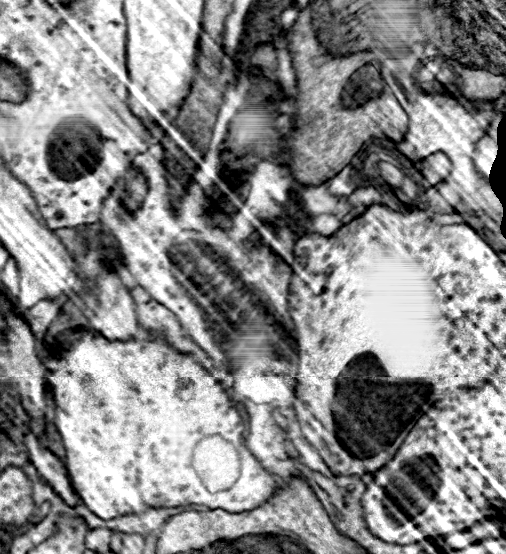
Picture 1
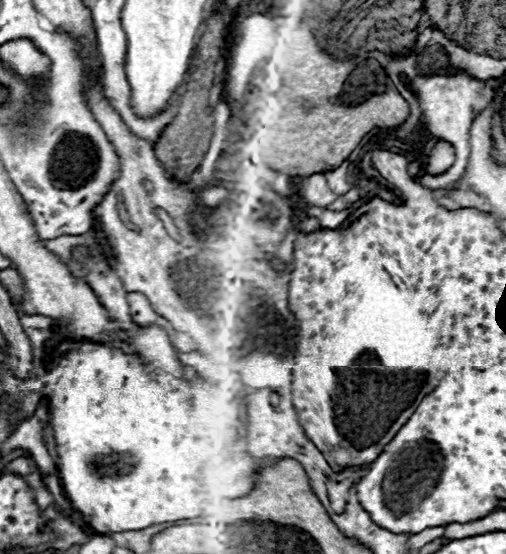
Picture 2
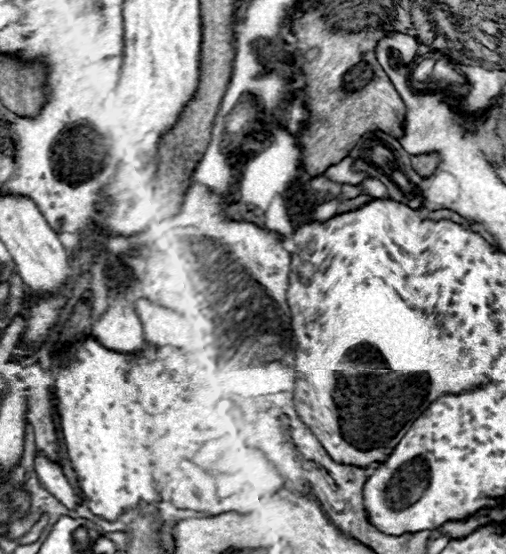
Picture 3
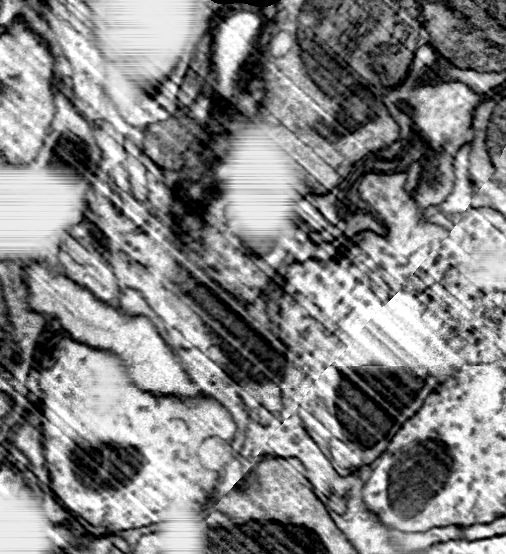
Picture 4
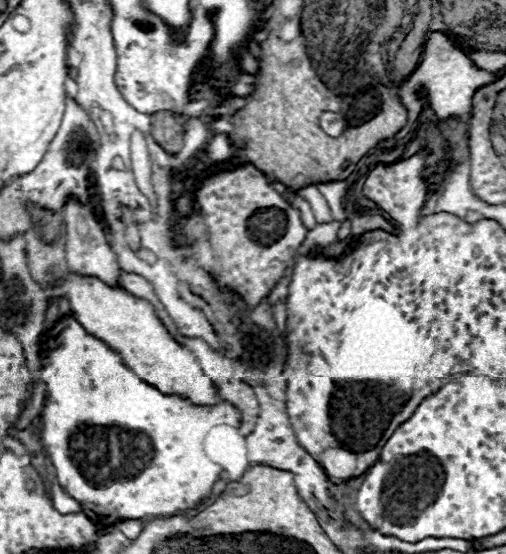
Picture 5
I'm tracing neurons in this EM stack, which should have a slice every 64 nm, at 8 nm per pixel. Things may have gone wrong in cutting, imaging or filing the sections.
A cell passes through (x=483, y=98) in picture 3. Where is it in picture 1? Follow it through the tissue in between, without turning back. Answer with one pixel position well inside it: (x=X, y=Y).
(x=482, y=85)

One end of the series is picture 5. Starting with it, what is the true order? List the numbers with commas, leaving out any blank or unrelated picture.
5, 4, 2, 1, 3

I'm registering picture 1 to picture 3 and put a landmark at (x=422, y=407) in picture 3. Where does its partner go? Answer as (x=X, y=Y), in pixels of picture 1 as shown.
(x=425, y=414)

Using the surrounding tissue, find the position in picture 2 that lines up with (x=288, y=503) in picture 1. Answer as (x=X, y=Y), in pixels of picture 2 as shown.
(x=289, y=492)

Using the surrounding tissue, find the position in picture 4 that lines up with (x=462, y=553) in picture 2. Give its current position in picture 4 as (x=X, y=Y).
(x=468, y=553)

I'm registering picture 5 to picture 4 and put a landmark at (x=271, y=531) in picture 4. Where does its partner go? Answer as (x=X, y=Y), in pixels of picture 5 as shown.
(x=264, y=542)

